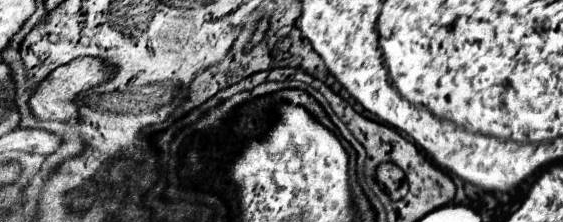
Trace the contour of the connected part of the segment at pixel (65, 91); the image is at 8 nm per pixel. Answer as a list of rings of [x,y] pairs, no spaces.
[[[81,57],[81,59],[75,59],[67,65],[61,65],[45,81],[41,81],[37,85],[37,89],[33,91],[33,95],[29,99],[31,113],[43,121],[49,121],[49,119],[53,119],[53,121],[75,121],[77,119],[77,107],[75,107],[73,99],[81,91],[85,91],[97,83],[103,83],[107,75],[109,75],[109,69],[97,57]]]

